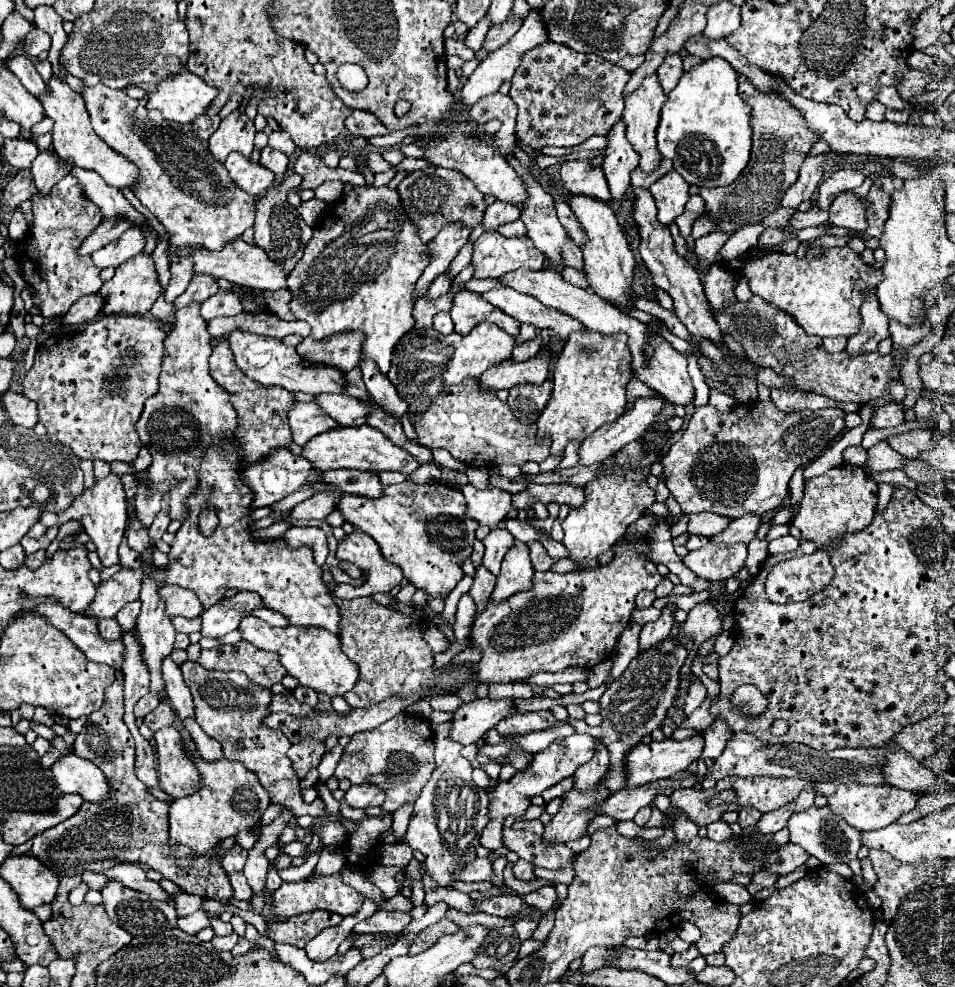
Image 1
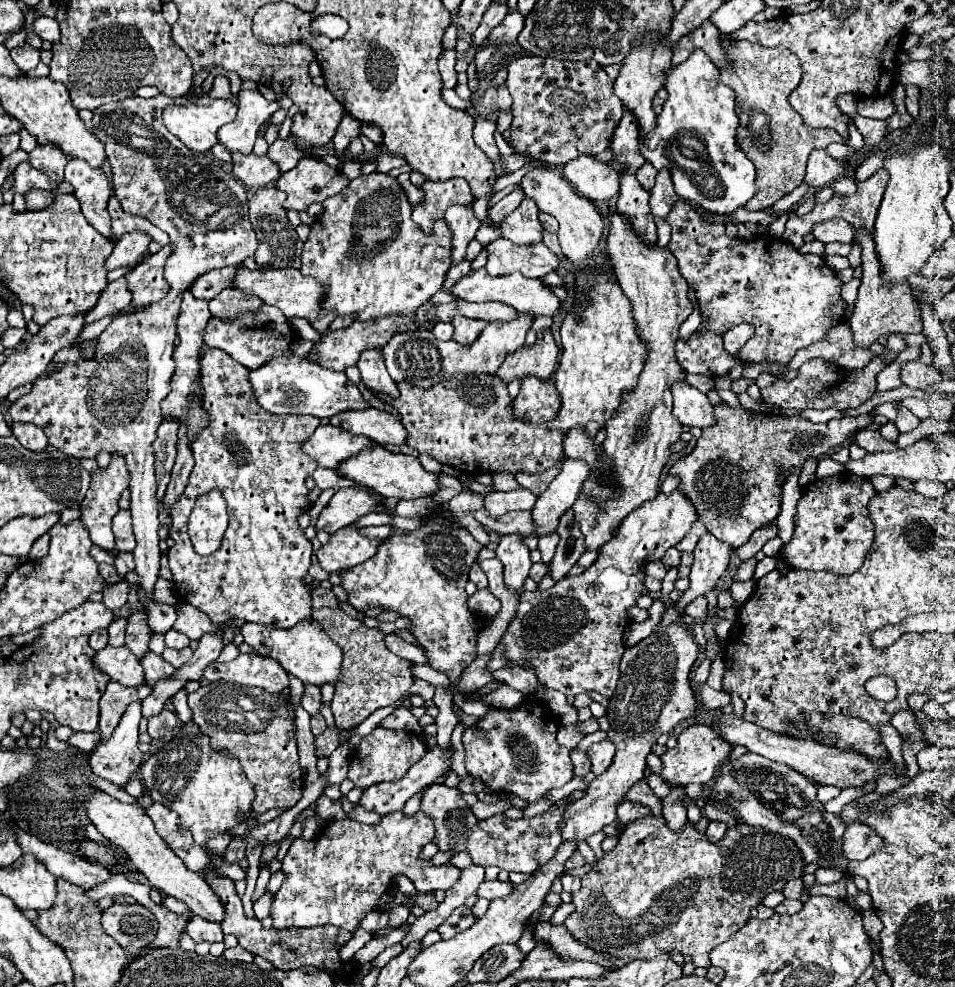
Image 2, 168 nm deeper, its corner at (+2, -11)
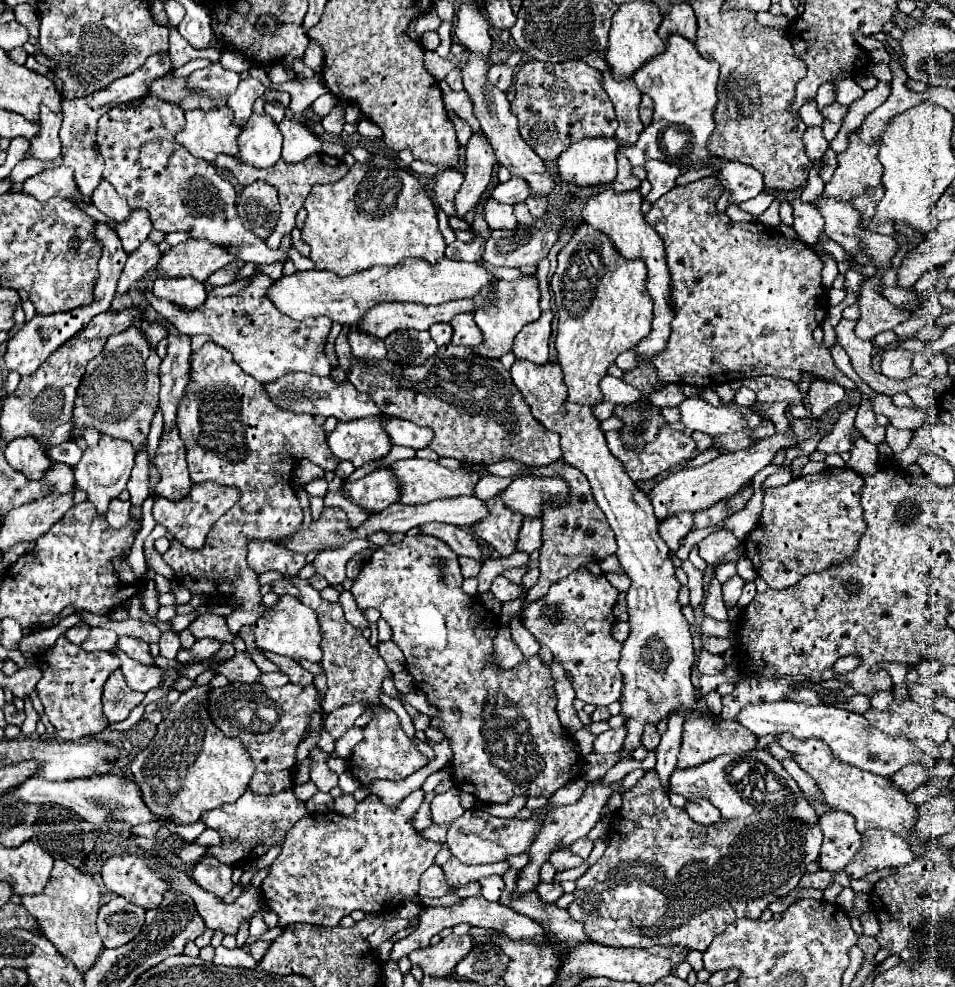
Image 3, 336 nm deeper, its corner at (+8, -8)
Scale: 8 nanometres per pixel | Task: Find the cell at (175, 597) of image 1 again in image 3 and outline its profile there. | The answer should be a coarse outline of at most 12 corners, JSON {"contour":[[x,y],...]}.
{"contour":[[204,614],[190,626],[196,638],[234,644],[226,618]]}

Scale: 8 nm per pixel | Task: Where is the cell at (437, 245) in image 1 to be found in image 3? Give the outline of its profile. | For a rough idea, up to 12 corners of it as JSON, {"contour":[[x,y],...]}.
{"contour":[[482,132],[464,146],[464,184],[456,216],[478,202],[496,154]]}

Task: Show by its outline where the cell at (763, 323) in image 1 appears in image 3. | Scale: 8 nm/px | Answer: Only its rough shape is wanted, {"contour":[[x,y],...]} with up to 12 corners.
{"contour":[[773,376],[742,380],[758,402],[802,404],[806,394],[792,380]]}

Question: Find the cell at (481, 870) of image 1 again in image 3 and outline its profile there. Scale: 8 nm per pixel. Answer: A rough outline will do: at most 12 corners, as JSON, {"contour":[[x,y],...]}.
{"contour":[[424,792],[294,824],[260,886],[280,926],[418,894]]}

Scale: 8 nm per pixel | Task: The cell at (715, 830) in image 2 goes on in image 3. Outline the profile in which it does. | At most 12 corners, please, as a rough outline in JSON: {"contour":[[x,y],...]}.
{"contour":[[688,800],[684,810],[700,824],[720,820],[710,800]]}

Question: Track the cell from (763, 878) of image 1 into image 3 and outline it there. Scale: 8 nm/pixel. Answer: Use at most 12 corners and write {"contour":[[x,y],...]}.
{"contour":[[826,870],[806,874],[800,888],[826,890],[834,882],[834,874]]}

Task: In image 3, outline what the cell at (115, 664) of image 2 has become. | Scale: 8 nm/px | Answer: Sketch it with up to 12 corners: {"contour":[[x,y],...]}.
{"contour":[[116,650],[132,690],[148,692],[164,682],[164,670],[140,664]]}

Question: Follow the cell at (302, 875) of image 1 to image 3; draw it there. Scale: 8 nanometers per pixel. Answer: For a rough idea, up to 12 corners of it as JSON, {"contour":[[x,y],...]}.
{"contour":[[262,914],[250,920],[248,946],[254,944],[270,928],[262,920]]}

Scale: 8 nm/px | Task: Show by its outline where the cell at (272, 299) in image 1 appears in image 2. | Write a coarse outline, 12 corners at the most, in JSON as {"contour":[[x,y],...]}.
{"contour":[[290,319],[298,337],[312,343],[320,341],[320,333],[306,319]]}

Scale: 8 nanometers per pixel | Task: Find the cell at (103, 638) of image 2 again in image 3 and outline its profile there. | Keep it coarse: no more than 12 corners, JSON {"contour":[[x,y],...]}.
{"contour":[[76,624],[66,630],[72,644],[82,644],[88,638],[90,626]]}

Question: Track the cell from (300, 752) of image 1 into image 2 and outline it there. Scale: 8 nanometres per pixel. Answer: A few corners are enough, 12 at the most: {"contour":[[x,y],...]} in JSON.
{"contour":[[338,729],[314,737],[316,757],[330,757],[338,747]]}

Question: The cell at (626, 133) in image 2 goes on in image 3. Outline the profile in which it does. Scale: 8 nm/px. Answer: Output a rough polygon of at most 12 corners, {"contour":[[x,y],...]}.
{"contour":[[610,66],[602,84],[616,108],[616,140],[634,144],[644,124],[640,92],[632,80],[614,80]]}

